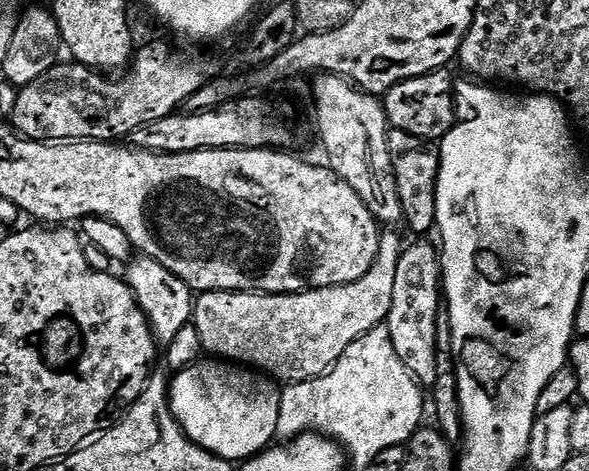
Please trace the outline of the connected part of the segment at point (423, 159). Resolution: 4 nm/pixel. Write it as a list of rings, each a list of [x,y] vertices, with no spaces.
[[[390,129],[390,158],[392,171],[396,179],[396,191],[400,195],[402,221],[414,235],[426,235],[438,223],[436,215],[436,191],[438,190],[438,172],[442,166],[442,154],[433,140],[408,135],[408,131]]]

